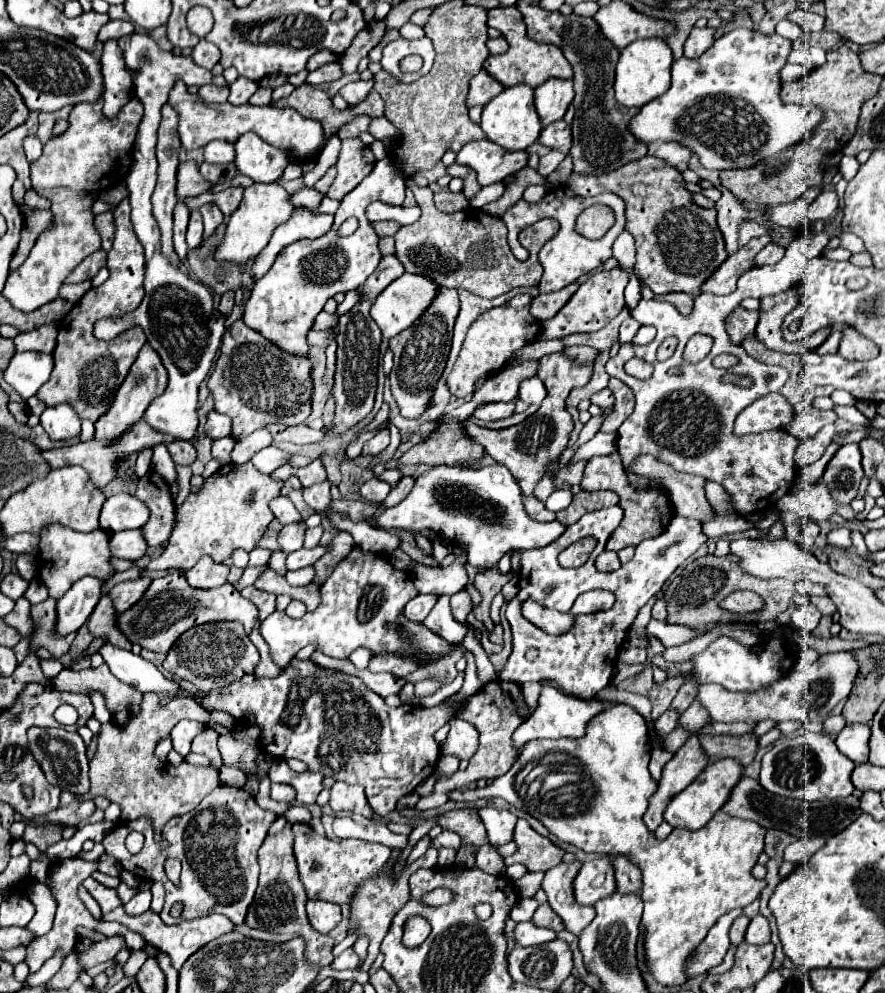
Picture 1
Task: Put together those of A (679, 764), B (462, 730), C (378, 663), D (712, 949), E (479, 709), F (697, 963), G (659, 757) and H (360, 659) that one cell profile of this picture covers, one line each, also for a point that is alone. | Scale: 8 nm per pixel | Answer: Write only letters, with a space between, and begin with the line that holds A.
A
B
C
D F
E
G
H

